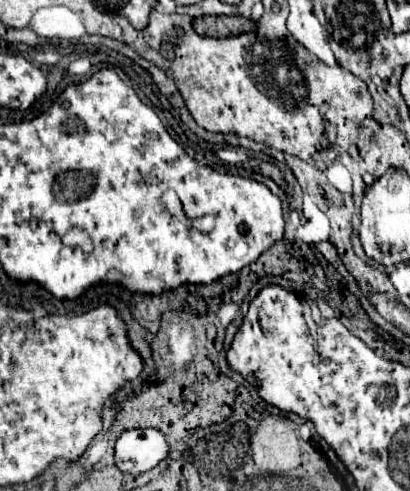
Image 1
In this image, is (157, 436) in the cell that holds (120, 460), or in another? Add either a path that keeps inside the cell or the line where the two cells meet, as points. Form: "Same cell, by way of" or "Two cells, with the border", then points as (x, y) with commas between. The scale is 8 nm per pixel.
Same cell, by way of (134, 451)

